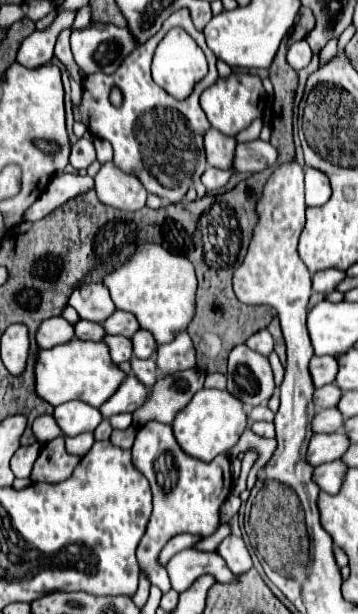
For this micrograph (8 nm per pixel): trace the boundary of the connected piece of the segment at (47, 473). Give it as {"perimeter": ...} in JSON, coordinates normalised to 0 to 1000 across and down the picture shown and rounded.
{"perimeter":[[[159,712],[148,718],[137,718],[109,748],[98,751],[92,761],[92,783],[126,783],[126,787],[159,787],[187,780],[204,770],[209,757],[226,751],[226,744],[204,744],[182,738],[182,725],[176,725],[176,712]]]}

